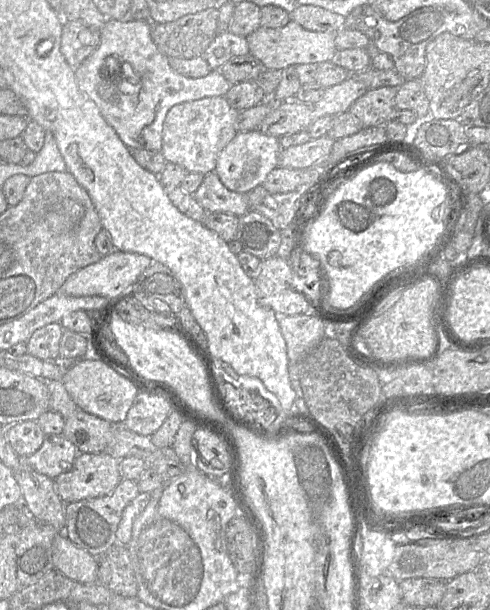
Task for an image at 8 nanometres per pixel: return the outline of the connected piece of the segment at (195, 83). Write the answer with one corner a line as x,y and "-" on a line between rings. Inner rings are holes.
107,19
99,31
99,44
96,50
75,68
75,77
80,91
94,102
105,121
114,129
126,147
130,150
159,152
162,148
163,123
171,107
206,97
226,96
231,84
219,70
212,70
201,78
188,78
177,73
171,68
168,57
162,54
153,42
152,26
150,20
-
110,69
118,72
115,79
107,76

